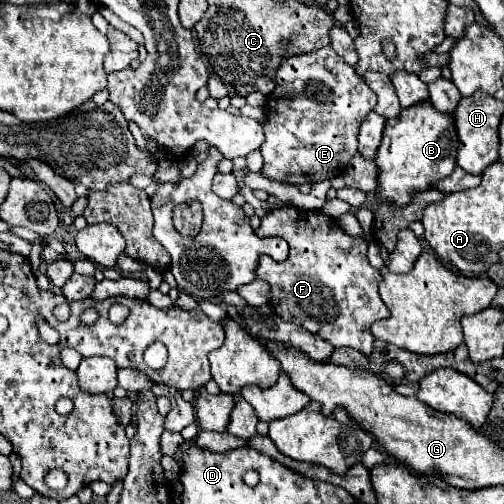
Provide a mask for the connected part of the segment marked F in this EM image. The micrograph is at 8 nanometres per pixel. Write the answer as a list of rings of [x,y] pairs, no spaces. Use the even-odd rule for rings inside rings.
[[[292,205],[270,211],[256,233],[258,237],[282,237],[290,245],[286,261],[276,263],[268,255],[260,257],[258,277],[266,279],[272,287],[270,305],[274,313],[320,335],[336,349],[350,347],[370,355],[374,343],[370,325],[386,319],[390,313],[378,295],[382,273],[366,257],[368,243],[362,237],[344,233],[328,215],[320,211],[304,213]]]

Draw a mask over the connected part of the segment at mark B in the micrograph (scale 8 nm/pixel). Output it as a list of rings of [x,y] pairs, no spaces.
[[[430,101],[404,109],[396,119],[386,121],[384,139],[378,147],[374,163],[378,167],[378,191],[376,197],[382,203],[390,203],[394,209],[404,209],[416,193],[432,189],[432,185],[456,167],[458,135],[450,113],[440,113]]]

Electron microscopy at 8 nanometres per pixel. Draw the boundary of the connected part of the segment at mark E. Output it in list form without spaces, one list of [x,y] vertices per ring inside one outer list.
[[[332,47],[286,57],[276,73],[274,97],[268,95],[266,123],[262,125],[266,139],[260,147],[264,167],[260,173],[270,181],[290,185],[332,179],[358,153],[358,129],[374,109],[376,95]]]

